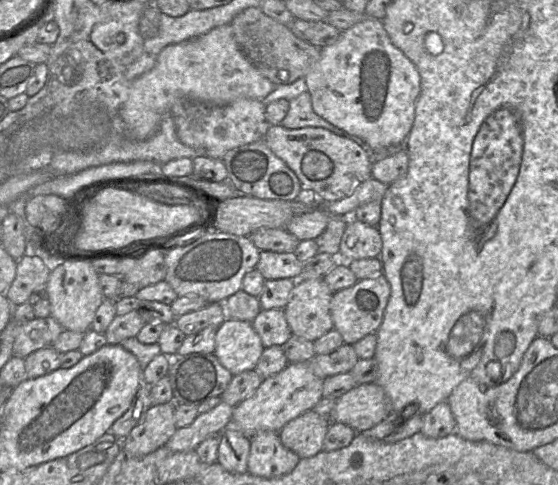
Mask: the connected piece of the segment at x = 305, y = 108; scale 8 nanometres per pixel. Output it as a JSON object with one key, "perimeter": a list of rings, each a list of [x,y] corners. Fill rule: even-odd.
{"perimeter":[[[307,91],[289,101],[289,111],[282,120],[281,125],[287,129],[320,127],[327,129],[338,136],[347,137],[361,146],[365,146],[364,142],[359,137],[347,134],[318,116],[313,110],[311,95]]]}

